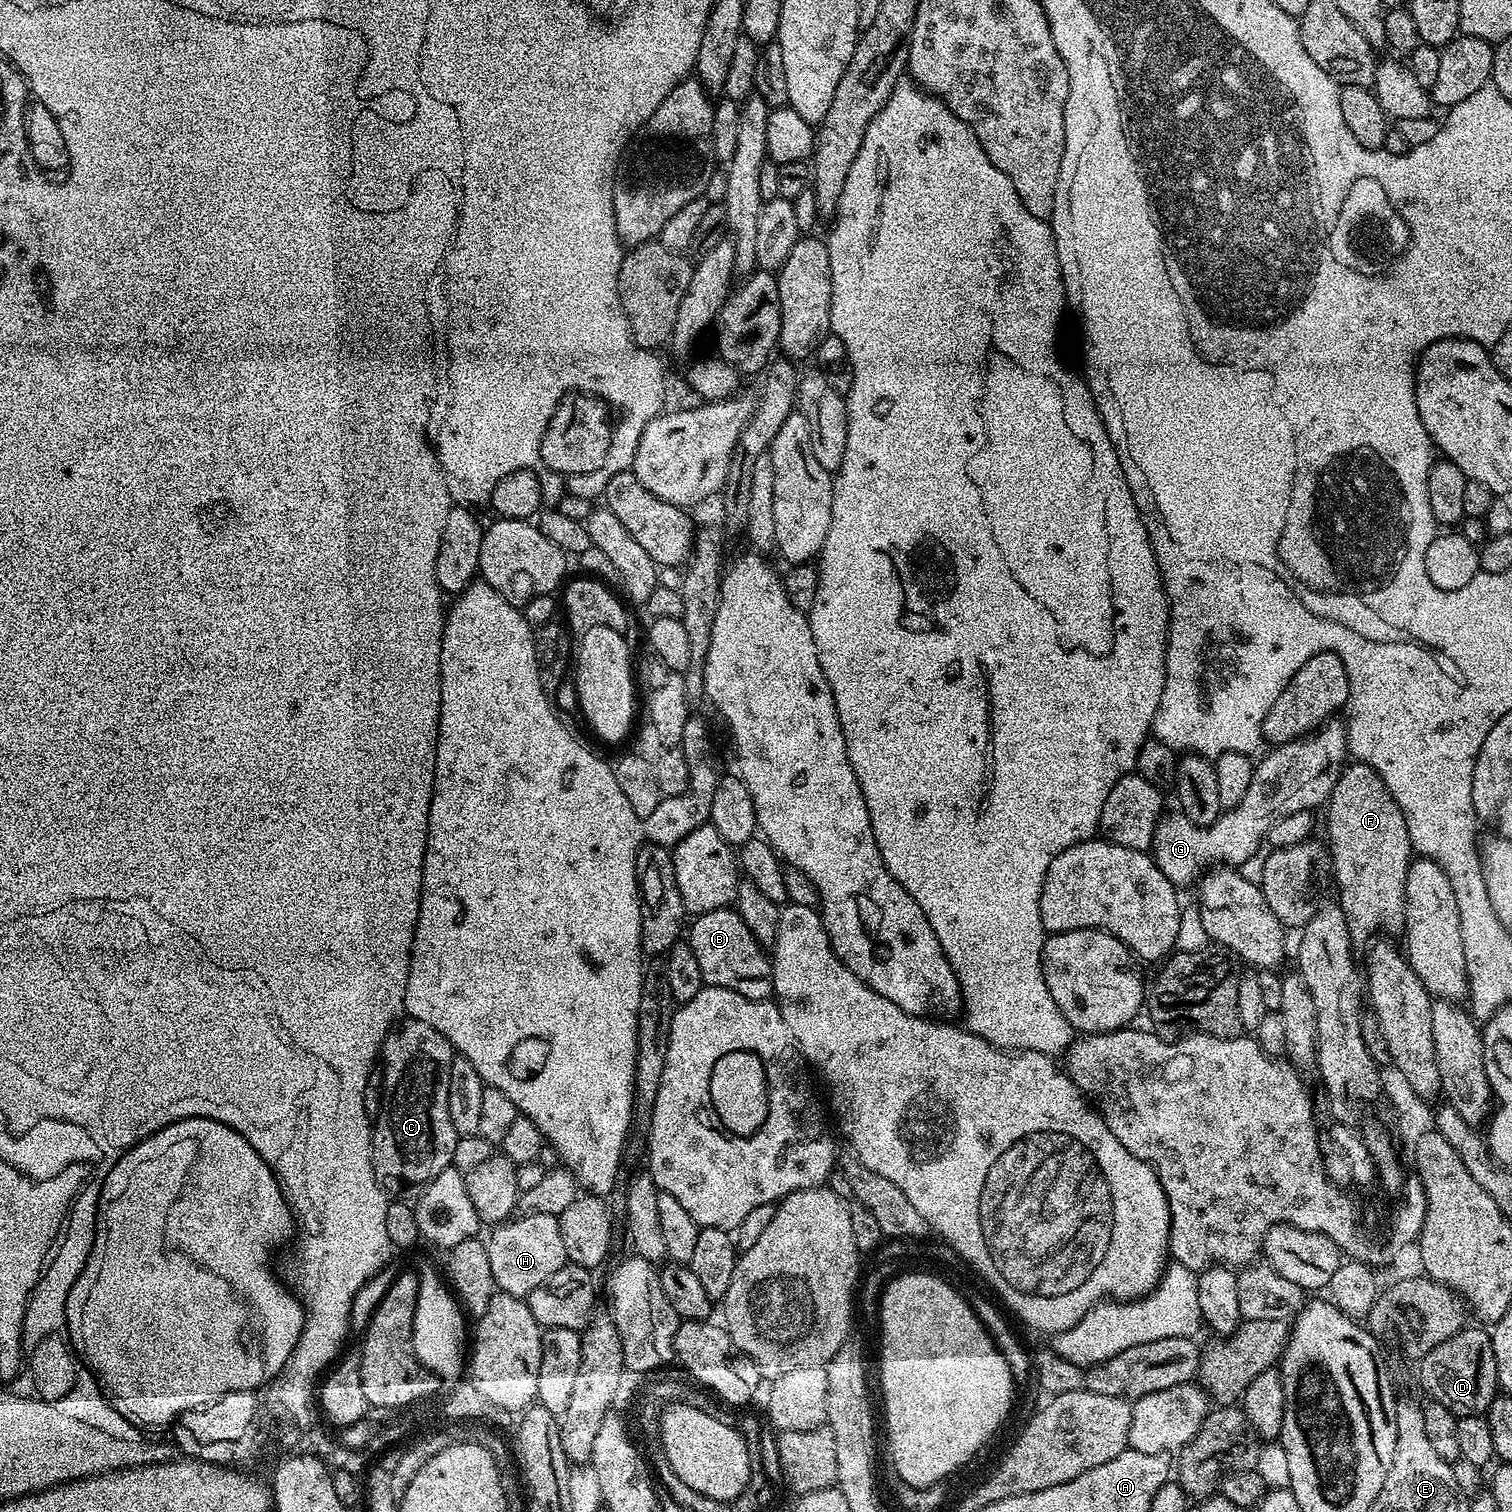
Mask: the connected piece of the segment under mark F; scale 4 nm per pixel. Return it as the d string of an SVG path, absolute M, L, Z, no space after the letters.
M1352 762L1347 765L1340 772L1336 784L1333 786L1332 792L1329 794L1326 801L1326 809L1328 808L1328 840L1326 839L1326 852L1330 857L1330 864L1332 860L1332 872L1336 875L1336 888L1340 891L1338 903L1342 914L1346 914L1346 926L1348 933L1352 939L1353 945L1360 946L1363 940L1371 941L1372 935L1375 932L1396 932L1396 934L1403 933L1404 930L1404 895L1406 894L1406 878L1408 877L1408 866L1414 859L1412 850L1412 843L1410 842L1410 834L1406 830L1406 818L1402 814L1402 810L1398 806L1398 802L1394 802L1392 797L1392 789L1387 788L1382 782L1375 770L1370 766L1361 764L1359 762Z

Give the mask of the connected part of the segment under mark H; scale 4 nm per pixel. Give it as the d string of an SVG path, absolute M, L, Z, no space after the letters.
M534 1214L511 1219L491 1229L492 1237L486 1243L490 1254L490 1270L499 1291L526 1298L534 1286L542 1286L550 1274L556 1273L566 1262L566 1249L562 1247L560 1217Z

